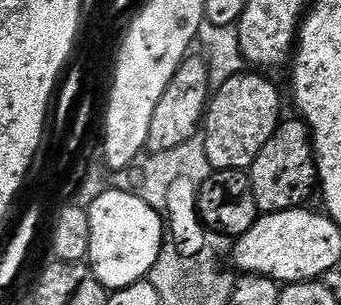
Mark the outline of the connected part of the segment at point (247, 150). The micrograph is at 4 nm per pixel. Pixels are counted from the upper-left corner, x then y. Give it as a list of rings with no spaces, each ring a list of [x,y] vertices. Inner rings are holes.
[[[258,72],[238,74],[211,95],[204,113],[202,139],[205,144],[205,156],[213,171],[247,171],[260,148],[271,139],[280,115],[280,94],[277,88]]]

